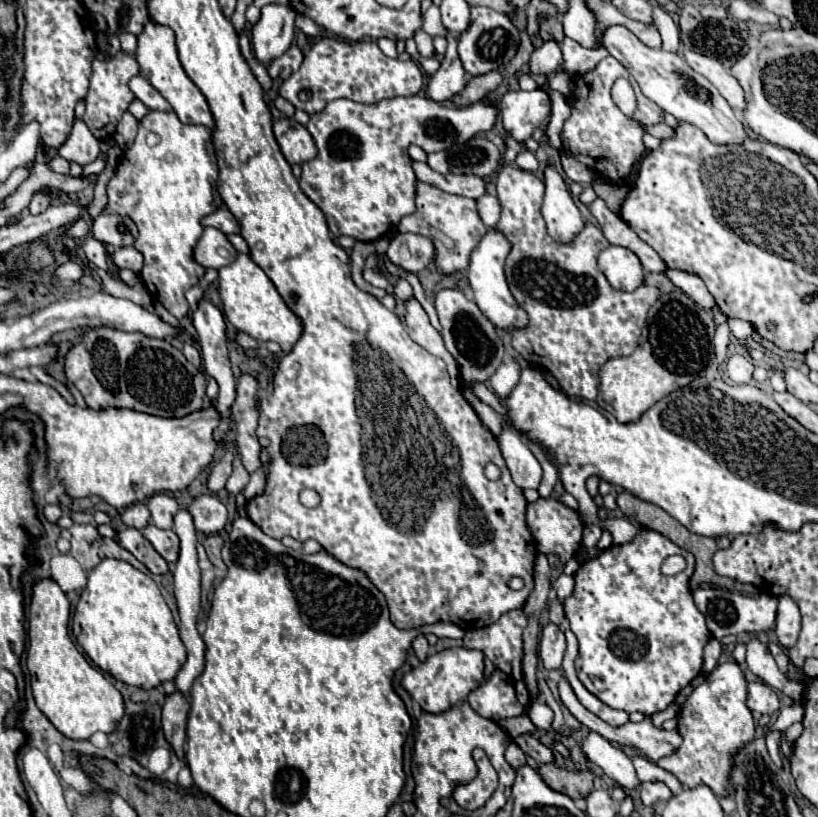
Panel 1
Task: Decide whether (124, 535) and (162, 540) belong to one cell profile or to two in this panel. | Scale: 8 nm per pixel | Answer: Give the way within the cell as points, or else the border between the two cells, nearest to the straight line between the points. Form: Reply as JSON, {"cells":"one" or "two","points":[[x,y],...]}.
{"cells":"two","points":[[141,530],[142,535],[146,537],[148,541],[150,541],[152,547],[154,547],[154,549],[156,549],[156,551],[161,555]]}

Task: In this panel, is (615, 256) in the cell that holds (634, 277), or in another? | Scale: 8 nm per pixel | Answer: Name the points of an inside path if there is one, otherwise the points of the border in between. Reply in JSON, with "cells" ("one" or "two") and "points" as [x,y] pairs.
{"cells":"one","points":[[623,266]]}

